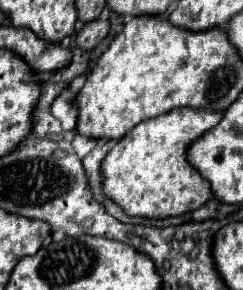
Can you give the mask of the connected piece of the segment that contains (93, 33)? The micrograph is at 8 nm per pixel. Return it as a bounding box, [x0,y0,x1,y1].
[77,19,109,51]

